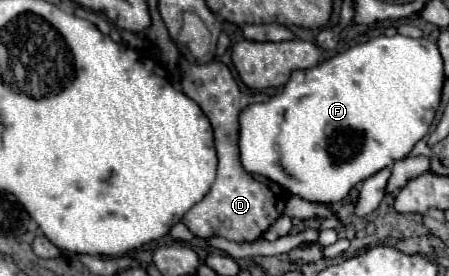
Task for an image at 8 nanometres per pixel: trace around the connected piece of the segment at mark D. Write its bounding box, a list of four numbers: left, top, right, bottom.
[180,59,288,243]

